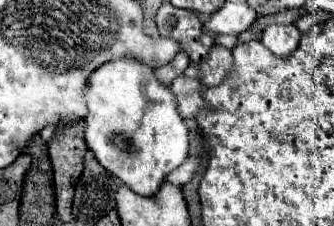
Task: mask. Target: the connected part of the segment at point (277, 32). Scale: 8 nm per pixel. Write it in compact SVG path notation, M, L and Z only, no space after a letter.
M269 25L263 31L261 43L277 57L289 57L301 43L301 33L295 25Z

